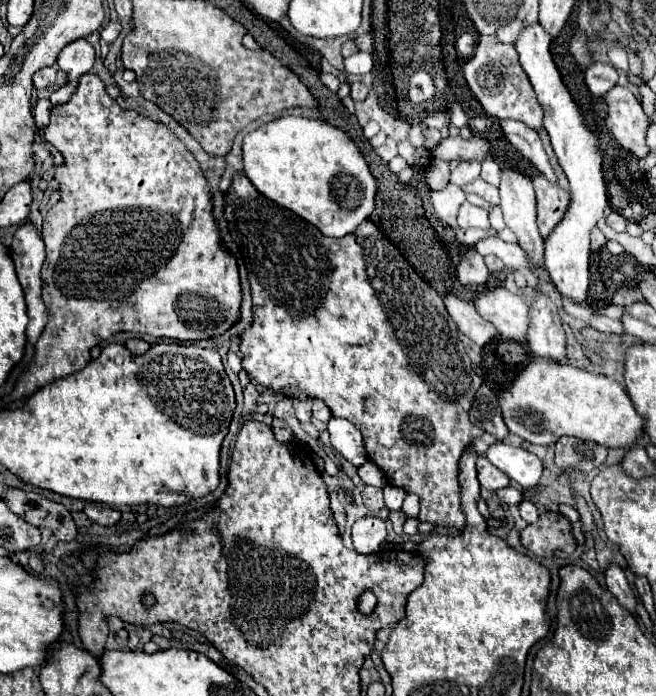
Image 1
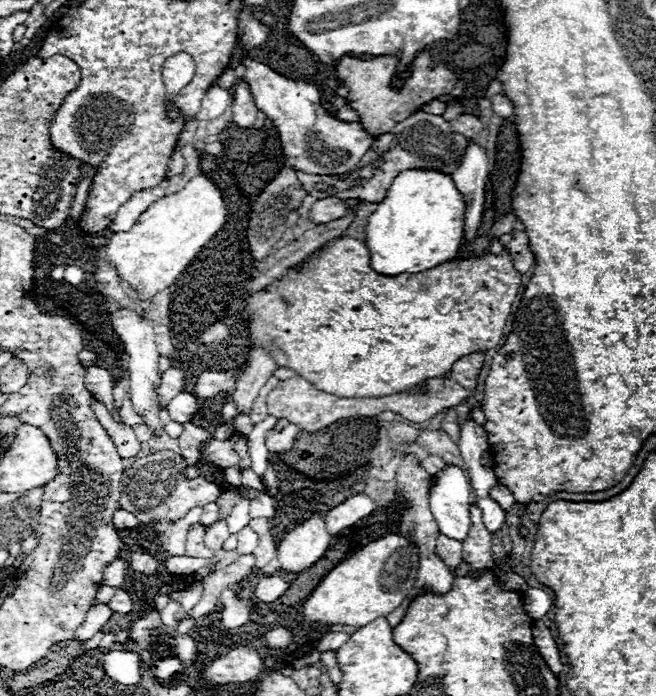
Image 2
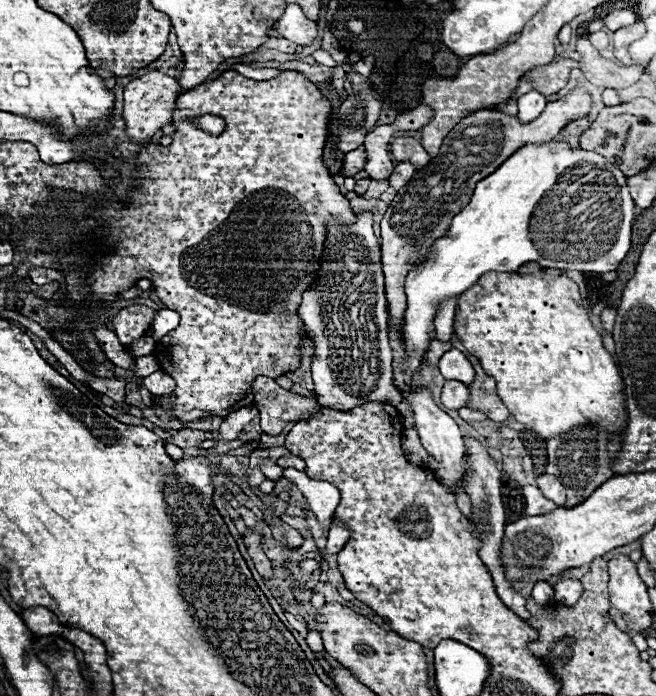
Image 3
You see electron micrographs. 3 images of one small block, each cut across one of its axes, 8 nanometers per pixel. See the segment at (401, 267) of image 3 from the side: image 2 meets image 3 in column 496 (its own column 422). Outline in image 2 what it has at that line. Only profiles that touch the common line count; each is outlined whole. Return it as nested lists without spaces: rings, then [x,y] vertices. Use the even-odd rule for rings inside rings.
[[[414,112],[400,124],[396,124],[390,132],[384,136],[374,138],[372,148],[366,152],[358,168],[352,172],[340,174],[340,176],[314,176],[314,174],[304,174],[296,172],[300,182],[304,184],[302,188],[316,198],[324,196],[340,196],[342,200],[346,198],[360,198],[366,202],[382,202],[390,182],[398,176],[402,170],[410,168],[436,168],[442,172],[452,174],[456,166],[460,164],[460,158],[468,146],[468,140],[460,134],[454,134],[450,130],[450,122],[446,122],[442,116],[426,114],[426,112]]]

